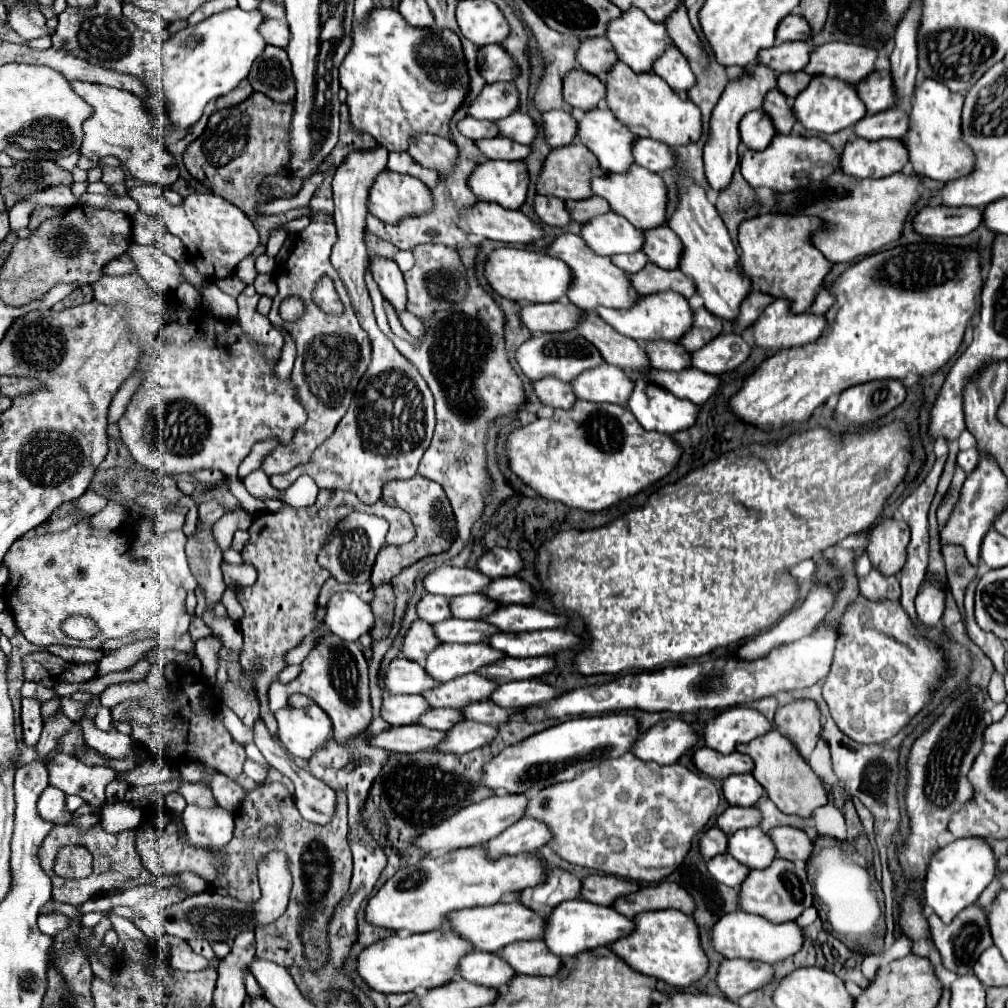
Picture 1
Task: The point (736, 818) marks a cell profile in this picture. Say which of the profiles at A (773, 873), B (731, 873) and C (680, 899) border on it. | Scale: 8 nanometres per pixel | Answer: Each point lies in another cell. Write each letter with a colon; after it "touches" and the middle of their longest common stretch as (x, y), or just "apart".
A: apart
B: apart
C: apart

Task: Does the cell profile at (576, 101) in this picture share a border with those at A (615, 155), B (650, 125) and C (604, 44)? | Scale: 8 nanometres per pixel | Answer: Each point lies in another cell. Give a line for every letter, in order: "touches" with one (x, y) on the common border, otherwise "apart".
A: touches (592, 109)
B: touches (605, 92)
C: touches (591, 73)

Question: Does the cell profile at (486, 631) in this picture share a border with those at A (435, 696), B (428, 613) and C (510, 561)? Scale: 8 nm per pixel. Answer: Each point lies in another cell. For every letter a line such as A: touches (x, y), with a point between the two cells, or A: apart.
A: apart
B: touches (443, 620)
C: apart

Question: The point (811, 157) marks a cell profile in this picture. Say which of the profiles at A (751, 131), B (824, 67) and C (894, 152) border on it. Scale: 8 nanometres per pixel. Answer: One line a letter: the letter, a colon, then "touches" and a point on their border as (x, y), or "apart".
A: touches (762, 149)
B: apart
C: touches (840, 161)

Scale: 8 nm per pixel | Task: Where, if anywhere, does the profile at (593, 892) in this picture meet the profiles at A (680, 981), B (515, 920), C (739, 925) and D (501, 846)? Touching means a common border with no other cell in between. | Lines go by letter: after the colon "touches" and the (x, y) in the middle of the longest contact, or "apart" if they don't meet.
A: apart
B: apart
C: apart
D: apart

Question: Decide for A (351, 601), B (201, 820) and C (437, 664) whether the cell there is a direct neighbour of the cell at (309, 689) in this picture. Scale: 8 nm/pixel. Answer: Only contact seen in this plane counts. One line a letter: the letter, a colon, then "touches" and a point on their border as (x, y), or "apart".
A: touches (343, 640)
B: apart
C: apart

